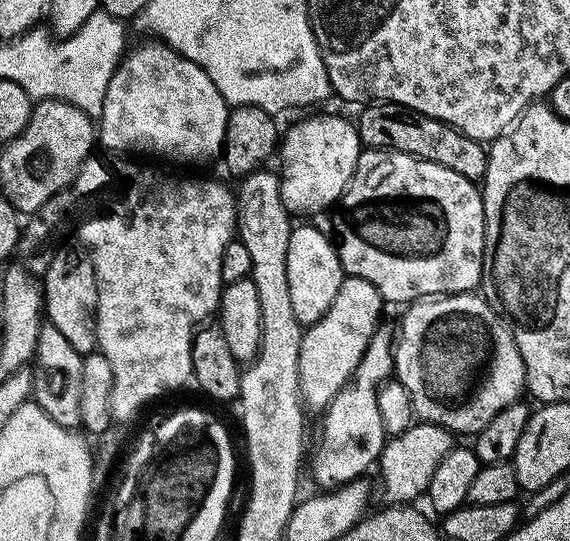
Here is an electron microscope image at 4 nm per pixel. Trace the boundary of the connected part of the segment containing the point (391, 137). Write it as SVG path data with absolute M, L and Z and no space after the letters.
M372 102L361 107L359 112L360 117L355 117L354 123L364 148L391 148L394 152L409 152L420 160L438 162L454 170L454 174L462 174L462 178L467 180L483 181L488 153L481 141L462 134L440 120L403 108L401 104Z

